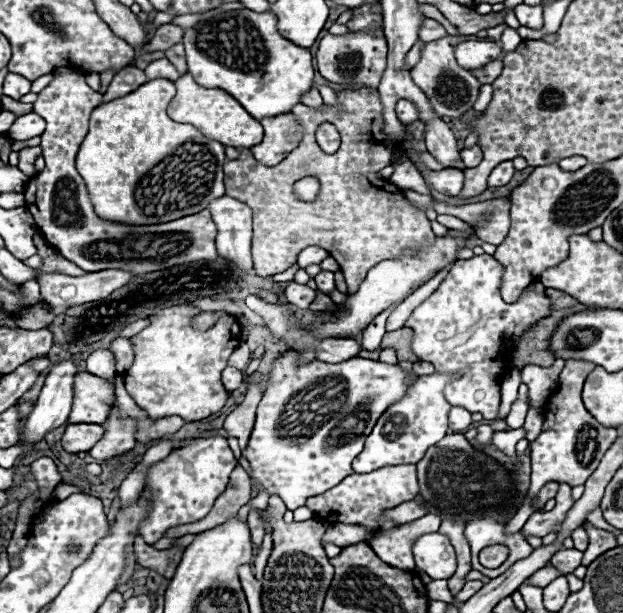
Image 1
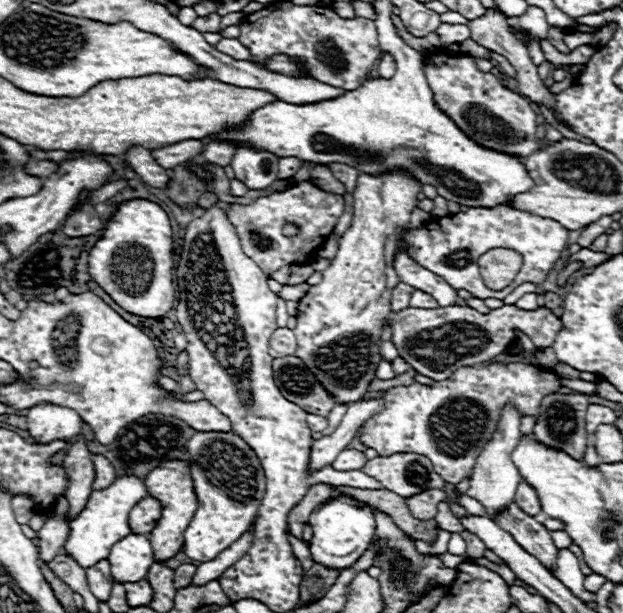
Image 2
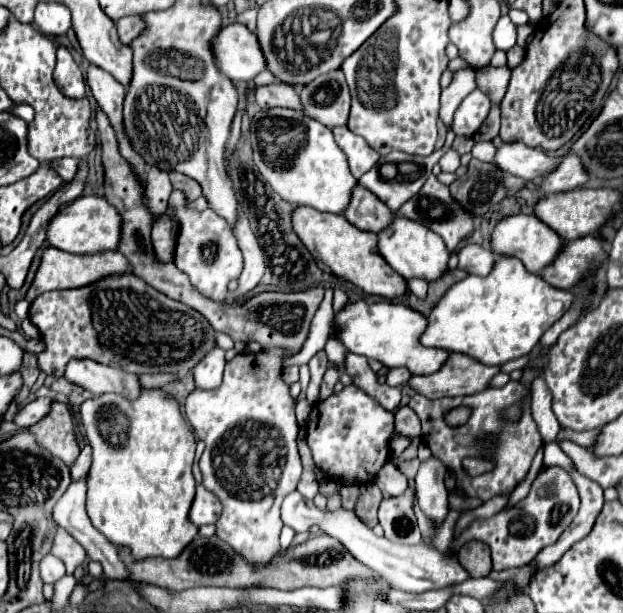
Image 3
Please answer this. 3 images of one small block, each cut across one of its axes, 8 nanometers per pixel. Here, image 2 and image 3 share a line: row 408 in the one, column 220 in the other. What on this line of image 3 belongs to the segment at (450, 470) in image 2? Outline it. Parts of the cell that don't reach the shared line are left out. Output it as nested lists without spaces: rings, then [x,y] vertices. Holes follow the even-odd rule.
[[[262,350],[258,354],[236,354],[230,362],[226,362],[224,380],[216,390],[194,388],[184,404],[184,412],[194,434],[206,444],[204,454],[200,458],[202,484],[220,498],[224,508],[222,516],[216,522],[216,534],[222,542],[230,544],[238,554],[242,554],[250,564],[266,564],[280,552],[280,504],[286,498],[286,494],[296,490],[296,484],[302,474],[302,464],[296,448],[298,422],[294,418],[294,400],[290,396],[288,384],[282,380],[282,362],[294,354],[296,352],[290,350]],[[260,464],[262,490],[254,490],[250,488],[250,484],[254,484],[254,474],[258,478]]]

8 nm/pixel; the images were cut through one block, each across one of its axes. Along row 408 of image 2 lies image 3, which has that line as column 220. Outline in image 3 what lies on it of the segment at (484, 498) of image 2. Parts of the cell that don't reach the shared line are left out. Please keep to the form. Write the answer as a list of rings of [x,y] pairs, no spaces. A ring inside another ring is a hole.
[[[198,486],[192,510],[190,510],[190,520],[196,526],[204,526],[204,524],[212,524],[220,518],[222,514],[222,506],[220,500],[208,492],[204,486]]]

